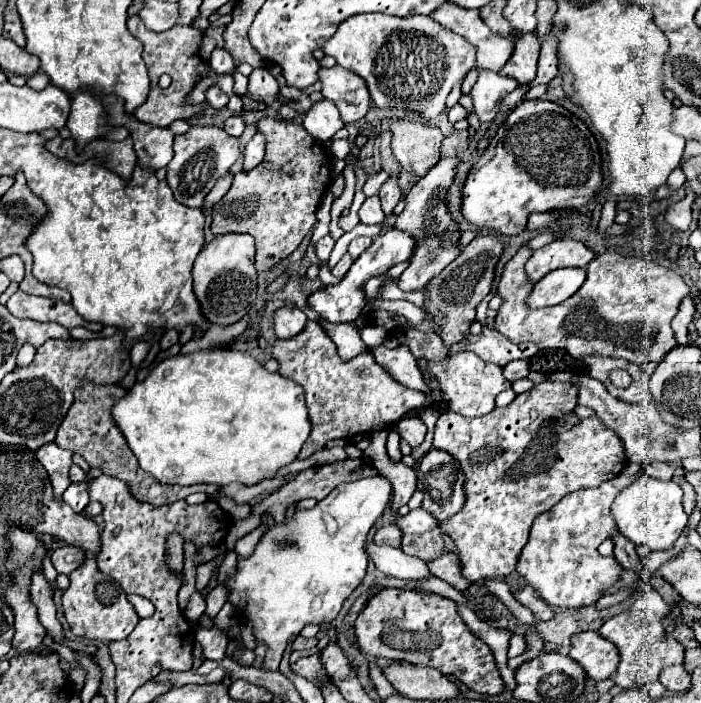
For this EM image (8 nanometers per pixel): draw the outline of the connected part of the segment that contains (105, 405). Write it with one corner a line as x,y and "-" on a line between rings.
84,382
82,390
78,390
74,404
70,406
70,412
66,414
66,418
62,420
60,428
58,428
58,436
56,436
56,444
60,448
66,448
70,452
80,454
90,468
100,468
104,474
114,476
122,482
126,482
130,486
132,496
138,502
150,502
150,504
164,504
166,492
162,492
162,484
158,480
154,480
148,472
144,472
138,462
136,456
130,452
124,434
120,432
120,428
116,428
116,422
112,420
112,406
114,402
122,400
126,396
126,390
112,384
112,386
96,386
92,382

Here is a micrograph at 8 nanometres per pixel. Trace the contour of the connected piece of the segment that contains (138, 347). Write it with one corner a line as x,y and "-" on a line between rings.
136,343
130,352
130,360
132,367
139,367
142,361
146,358
150,343

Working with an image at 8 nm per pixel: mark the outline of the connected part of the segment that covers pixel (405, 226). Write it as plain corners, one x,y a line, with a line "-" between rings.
448,158
448,160
440,160
426,176
422,176
412,190
406,196
406,208
404,212
396,218
396,228
410,232
418,244
416,244
416,252
410,258
410,266
402,272
400,280
398,280
398,288
404,292
414,292
414,290
424,290
432,278
436,278
458,254
458,228
456,224
450,220
448,212
446,212
446,188
452,184
454,178
454,166
456,160

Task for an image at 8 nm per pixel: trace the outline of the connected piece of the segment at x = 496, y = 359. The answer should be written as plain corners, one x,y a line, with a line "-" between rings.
484,328
482,336
478,342
470,344
470,350
474,354
478,354
484,362
492,362
498,366
506,366
512,360
528,360
538,352
538,346
532,342
524,342
524,344
514,344
510,340
506,340
500,332
496,332
494,328

